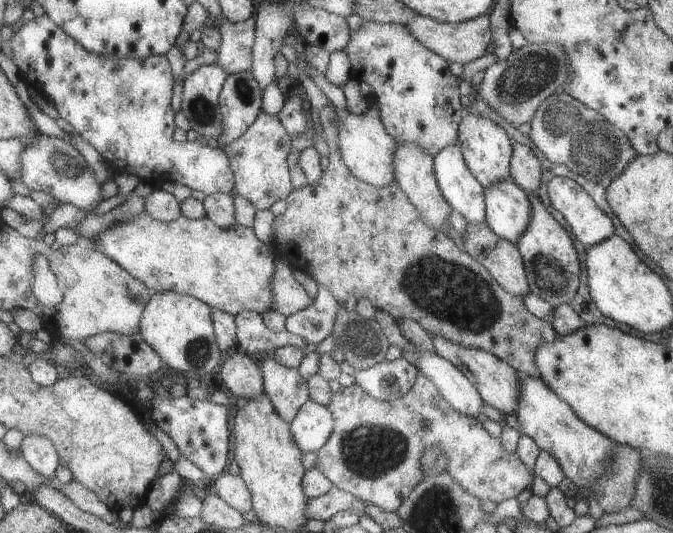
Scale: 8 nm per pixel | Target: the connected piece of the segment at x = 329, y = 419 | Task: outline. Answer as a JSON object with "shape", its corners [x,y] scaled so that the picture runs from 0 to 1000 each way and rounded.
{"shape":[[[462,749],[432,795],[435,818],[447,844],[452,850],[474,848],[495,814],[499,782],[486,760],[471,758]]]}

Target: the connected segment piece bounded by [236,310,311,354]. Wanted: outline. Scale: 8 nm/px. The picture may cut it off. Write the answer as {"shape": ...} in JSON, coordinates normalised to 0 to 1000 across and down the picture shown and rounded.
{"shape":[[[364,582],[351,591],[352,597],[352,651],[367,662],[409,660],[413,653],[441,649],[455,657],[462,647],[453,634],[429,623],[425,615],[418,623],[403,619],[394,608],[389,589],[376,582]]]}

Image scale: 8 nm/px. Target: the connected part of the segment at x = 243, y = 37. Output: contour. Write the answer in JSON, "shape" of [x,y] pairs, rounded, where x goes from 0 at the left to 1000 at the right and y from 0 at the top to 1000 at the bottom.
{"shape":[[[376,30],[364,41],[343,41],[334,34],[328,64],[333,69],[322,96],[321,118],[334,124],[340,139],[373,135],[376,131],[376,90],[382,75],[382,34]]]}

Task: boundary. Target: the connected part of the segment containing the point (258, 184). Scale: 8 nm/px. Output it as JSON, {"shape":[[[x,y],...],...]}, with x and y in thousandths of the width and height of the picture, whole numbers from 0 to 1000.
{"shape":[[[388,208],[382,229],[364,248],[364,255],[331,278],[343,296],[352,338],[348,364],[367,370],[383,396],[397,394],[409,379],[429,371],[440,353],[435,349],[435,326],[428,304],[429,291],[434,287],[434,261],[413,218]]]}

